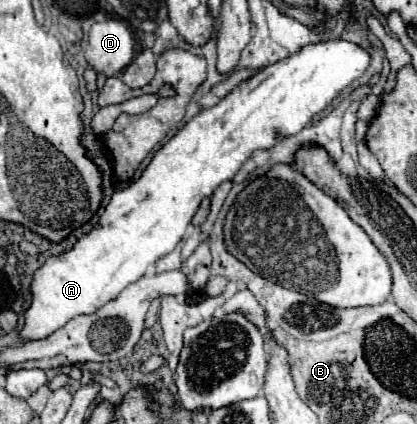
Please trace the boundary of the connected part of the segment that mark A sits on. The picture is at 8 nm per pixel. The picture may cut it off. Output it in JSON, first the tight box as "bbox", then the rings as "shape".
{"bbox":[21,41,369,341],"shape":[[[323,41],[323,43],[307,45],[307,47],[303,47],[301,51],[293,53],[291,57],[287,57],[287,59],[283,59],[283,61],[277,61],[277,63],[267,65],[265,69],[261,69],[261,71],[259,71],[257,75],[253,75],[249,81],[241,83],[237,89],[233,89],[229,95],[225,95],[215,107],[205,109],[203,113],[197,113],[181,131],[175,133],[175,137],[171,137],[171,139],[155,153],[155,157],[151,159],[151,163],[147,165],[147,169],[143,171],[143,175],[141,175],[137,181],[133,181],[129,187],[125,187],[125,189],[121,189],[121,191],[115,191],[115,195],[111,197],[111,201],[109,201],[109,205],[107,205],[107,209],[105,209],[105,213],[103,213],[103,217],[101,217],[101,221],[99,221],[99,225],[97,225],[95,229],[91,229],[83,239],[79,239],[77,245],[75,245],[71,251],[63,253],[61,257],[51,257],[49,261],[45,261],[45,265],[43,265],[41,269],[37,269],[35,281],[33,281],[33,285],[31,285],[31,289],[33,289],[33,303],[31,303],[31,307],[29,307],[27,313],[25,313],[25,327],[21,329],[21,337],[23,337],[23,339],[29,339],[29,341],[49,337],[53,331],[57,331],[59,327],[63,327],[63,325],[65,325],[67,321],[71,321],[73,317],[83,315],[83,313],[95,313],[101,305],[105,305],[107,301],[115,299],[127,285],[131,285],[133,281],[141,279],[141,277],[145,275],[145,271],[147,271],[149,265],[153,265],[159,257],[171,253],[171,251],[181,243],[181,239],[183,239],[183,235],[185,235],[185,229],[187,229],[187,225],[191,223],[191,219],[193,219],[193,215],[195,215],[195,211],[197,211],[197,207],[199,207],[199,203],[201,203],[203,197],[211,197],[213,191],[215,191],[223,181],[233,179],[233,175],[235,175],[235,173],[239,171],[239,167],[251,157],[251,153],[253,153],[255,149],[269,149],[269,147],[273,147],[273,145],[277,143],[277,135],[293,135],[293,133],[301,131],[301,129],[303,129],[317,113],[321,113],[345,87],[349,87],[351,81],[355,81],[355,79],[367,69],[367,65],[369,65],[369,53],[363,51],[363,49],[359,49],[359,47],[353,45],[353,43],[347,43],[347,41]]]}

